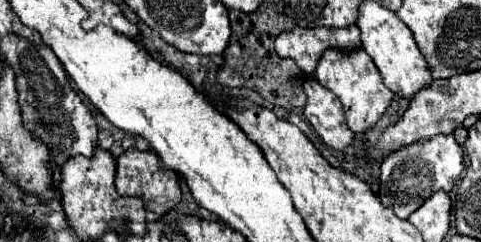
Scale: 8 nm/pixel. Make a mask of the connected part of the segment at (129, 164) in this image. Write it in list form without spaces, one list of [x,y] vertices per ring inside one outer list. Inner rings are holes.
[[[136,148],[126,150],[118,158],[116,166],[116,190],[120,196],[138,196],[144,200],[144,208],[148,212],[154,212],[156,216],[164,216],[168,210],[172,210],[180,200],[182,200],[182,190],[180,190],[180,180],[176,172],[162,170],[156,154],[154,152],[142,152]]]

